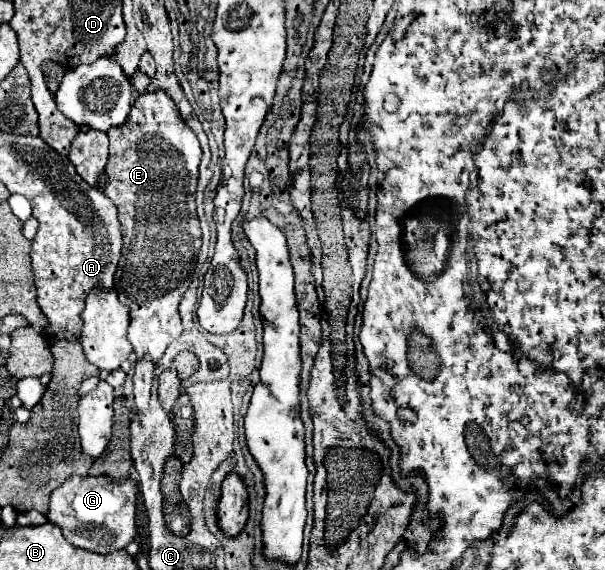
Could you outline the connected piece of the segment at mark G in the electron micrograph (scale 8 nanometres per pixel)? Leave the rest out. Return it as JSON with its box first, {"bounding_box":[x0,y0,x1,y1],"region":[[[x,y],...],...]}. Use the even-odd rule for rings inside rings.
{"bounding_box":[47,476,137,554],"region":[[[73,476],[53,490],[47,520],[61,528],[69,544],[97,554],[111,554],[125,548],[137,534],[135,506],[137,484],[131,478],[113,482],[107,476]]]}

